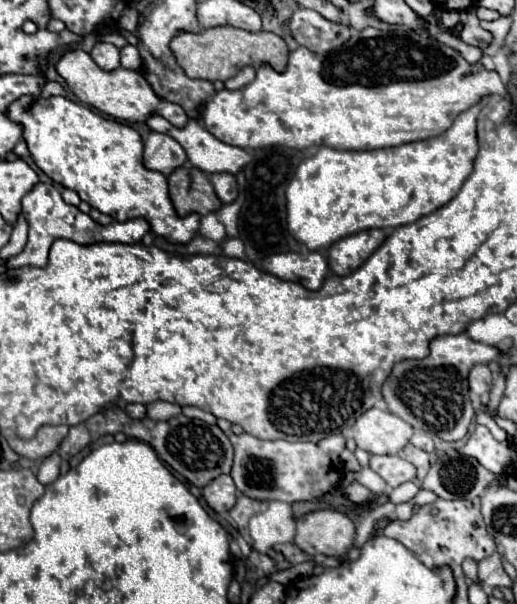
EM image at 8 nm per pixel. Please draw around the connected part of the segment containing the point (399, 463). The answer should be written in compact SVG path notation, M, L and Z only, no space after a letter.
M371 456L371 470L375 470L389 488L397 488L403 482L415 482L417 470L403 456Z

